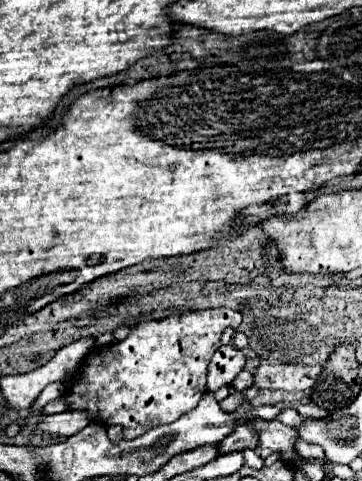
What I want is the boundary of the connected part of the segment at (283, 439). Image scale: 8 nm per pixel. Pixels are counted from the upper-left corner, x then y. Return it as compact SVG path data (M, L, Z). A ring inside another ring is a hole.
M278 420L270 422L248 422L248 426L254 426L258 430L258 450L270 450L280 454L282 462L292 464L296 458L296 442L298 442L298 430L284 426Z

